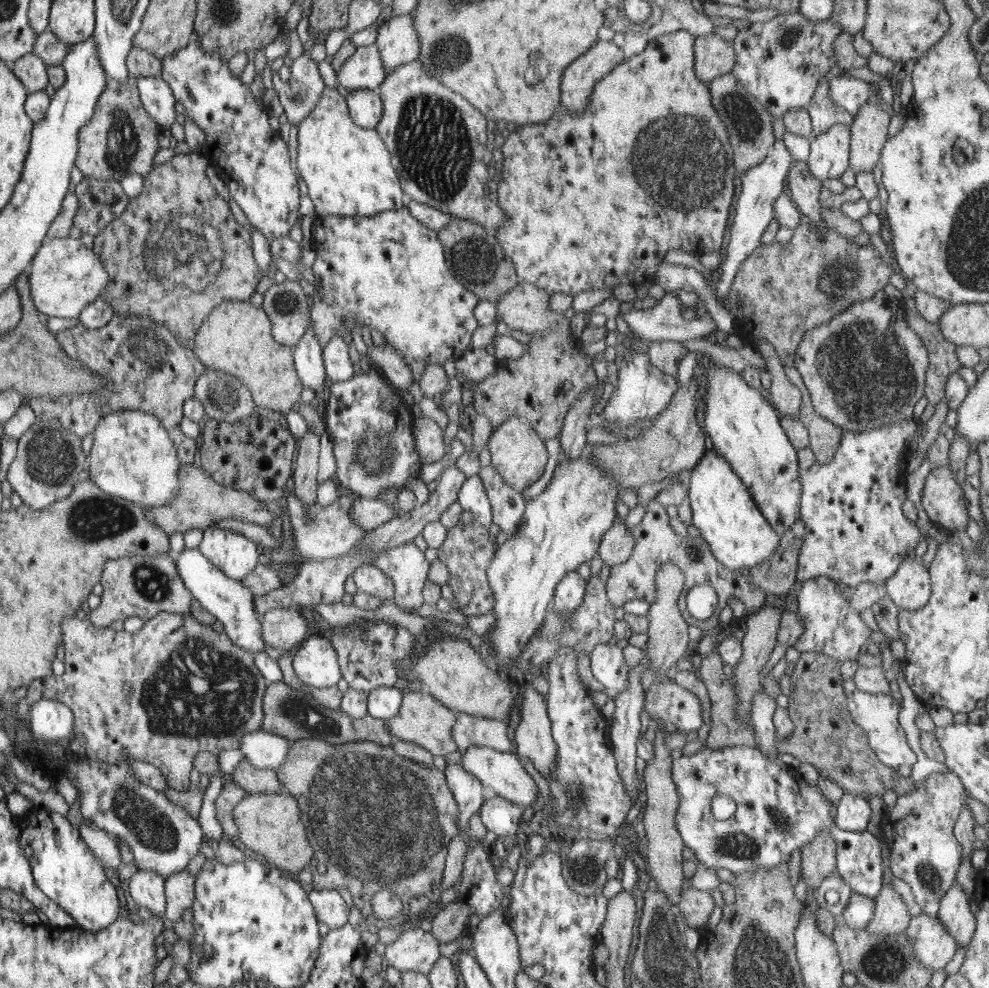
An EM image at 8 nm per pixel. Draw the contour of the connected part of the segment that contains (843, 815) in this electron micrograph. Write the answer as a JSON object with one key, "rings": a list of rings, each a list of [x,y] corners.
{"rings":[[[845,792],[837,805],[835,824],[838,828],[850,832],[860,832],[866,829],[872,814],[866,798],[852,796]]]}

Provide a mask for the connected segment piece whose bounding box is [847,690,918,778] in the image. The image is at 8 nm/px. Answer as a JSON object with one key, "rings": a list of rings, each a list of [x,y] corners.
{"rings":[[[855,690],[847,694],[847,708],[850,711],[852,720],[865,730],[868,736],[869,745],[872,751],[876,753],[880,762],[890,766],[902,778],[909,777],[912,768],[917,761],[917,756],[909,748],[905,732],[900,723],[898,723],[898,713],[901,709],[901,703],[897,695],[892,693],[870,694],[864,691]]]}

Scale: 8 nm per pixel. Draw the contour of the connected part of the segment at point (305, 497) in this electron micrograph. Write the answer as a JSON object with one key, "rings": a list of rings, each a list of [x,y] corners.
{"rings":[[[308,430],[297,435],[297,441],[298,456],[296,456],[296,468],[291,479],[298,498],[306,507],[311,507],[316,502],[317,496],[320,437]]]}

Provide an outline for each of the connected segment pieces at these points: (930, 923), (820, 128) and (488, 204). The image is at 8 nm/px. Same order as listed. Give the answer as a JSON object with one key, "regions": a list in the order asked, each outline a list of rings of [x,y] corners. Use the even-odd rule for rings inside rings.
{"regions":[[[[921,913],[911,917],[905,933],[914,947],[914,956],[931,970],[943,969],[959,951],[956,939],[936,916]]],[[[826,74],[819,78],[812,100],[809,102],[807,111],[811,116],[813,126],[812,136],[818,136],[826,132],[836,123],[851,124],[854,115],[844,108],[835,105],[829,97],[829,81],[831,76]]],[[[415,59],[398,66],[389,72],[385,82],[377,90],[384,99],[384,116],[376,129],[392,155],[393,166],[400,176],[401,189],[407,199],[437,208],[450,214],[452,218],[483,225],[490,232],[497,230],[507,222],[505,210],[488,197],[488,190],[484,190],[484,184],[478,178],[478,174],[483,174],[483,180],[488,179],[488,163],[484,162],[488,142],[487,118],[461,94],[430,75],[424,65]]]]}

